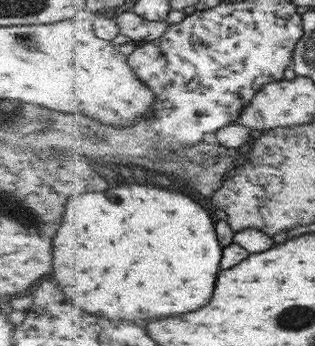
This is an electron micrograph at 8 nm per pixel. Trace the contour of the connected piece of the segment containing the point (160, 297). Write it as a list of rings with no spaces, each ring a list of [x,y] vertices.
[[[127,185],[127,187],[111,189],[111,201],[109,201],[107,193],[85,193],[81,197],[81,201],[79,201],[79,197],[73,197],[73,201],[67,201],[63,223],[53,239],[53,275],[59,283],[59,287],[63,289],[67,303],[73,303],[73,305],[81,303],[83,309],[87,309],[93,315],[99,315],[99,317],[103,315],[103,317],[111,317],[111,319],[131,319],[145,327],[151,319],[177,317],[177,315],[193,313],[193,311],[207,307],[215,297],[223,253],[225,253],[225,247],[218,236],[217,222],[201,203],[191,199],[189,195],[169,191],[169,189],[157,189],[157,187],[149,187],[149,185]]]

